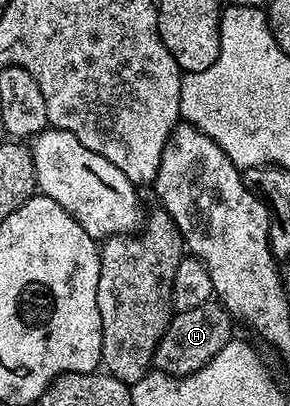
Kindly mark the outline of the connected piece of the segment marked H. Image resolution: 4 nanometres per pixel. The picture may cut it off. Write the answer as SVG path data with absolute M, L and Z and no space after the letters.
M209 300L189 311L177 312L171 316L169 327L161 337L154 352L153 366L163 373L174 377L187 377L204 367L233 340L233 316L221 305L221 302Z

